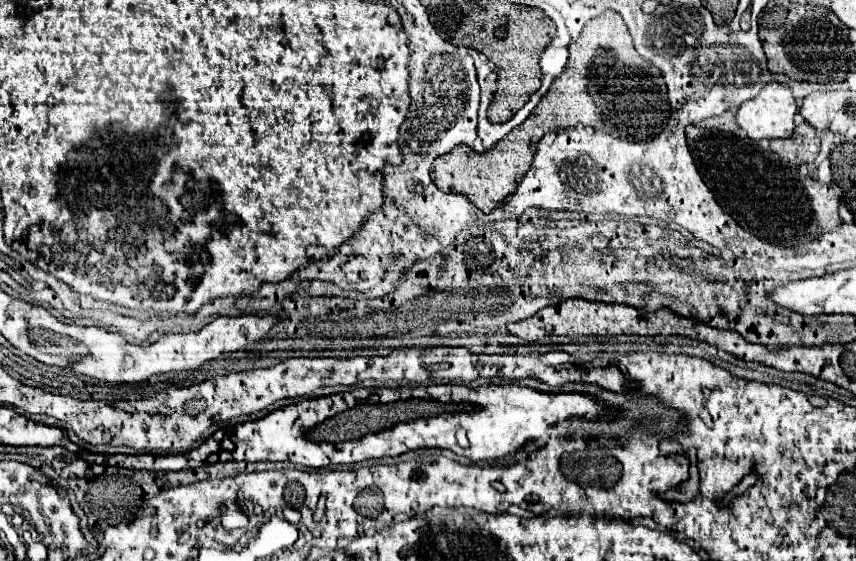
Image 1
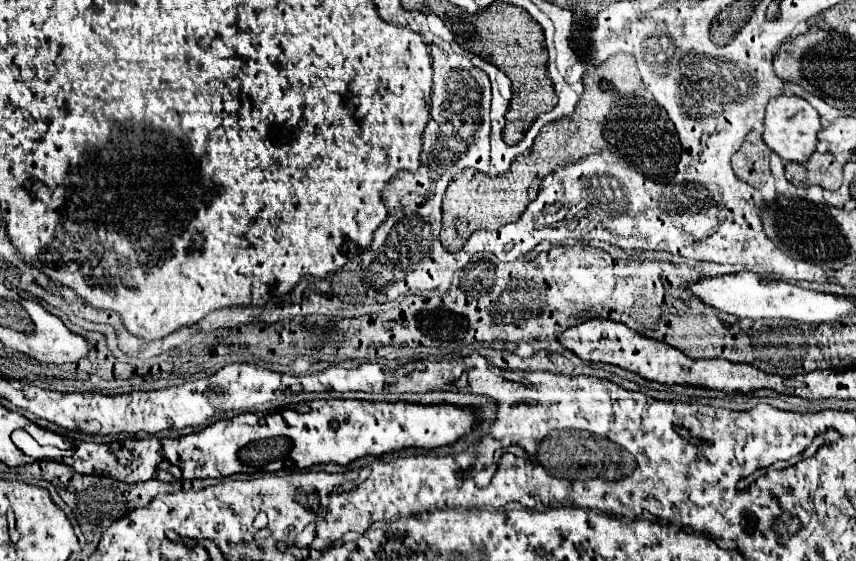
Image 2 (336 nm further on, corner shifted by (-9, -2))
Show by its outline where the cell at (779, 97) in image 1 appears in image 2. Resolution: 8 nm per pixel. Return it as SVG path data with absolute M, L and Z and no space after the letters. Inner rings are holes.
M773 97L767 105L765 113L765 129L763 129L763 141L769 145L771 151L775 151L785 161L797 161L803 163L811 157L817 145L817 133L821 129L819 113L801 97Z

